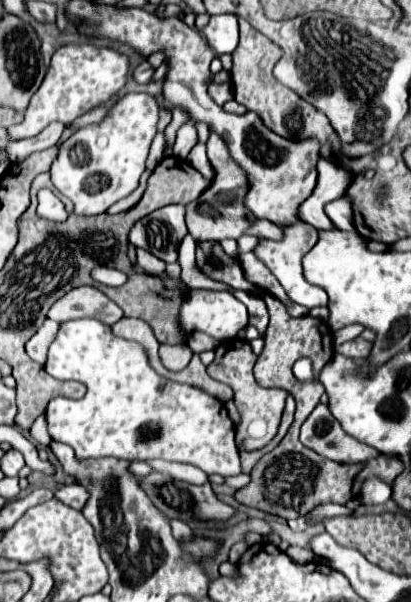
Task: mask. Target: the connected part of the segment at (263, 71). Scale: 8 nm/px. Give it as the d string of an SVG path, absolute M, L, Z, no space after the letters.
M238 19L240 27L240 41L238 47L232 53L232 69L230 69L230 79L234 85L234 99L242 103L248 111L256 111L260 119L278 135L284 135L286 139L304 139L304 137L316 137L320 141L320 155L330 157L330 159L340 159L338 151L332 149L332 143L340 143L338 133L332 129L328 117L306 103L298 93L294 93L290 87L278 83L272 77L272 67L282 55L282 49L272 45L268 37L252 29L244 19Z

